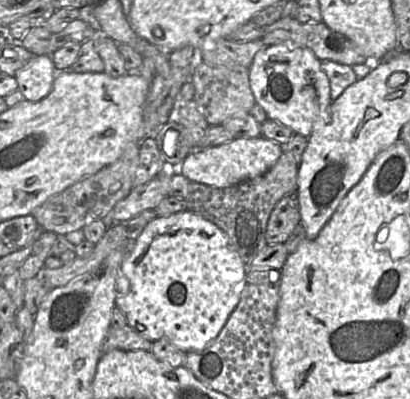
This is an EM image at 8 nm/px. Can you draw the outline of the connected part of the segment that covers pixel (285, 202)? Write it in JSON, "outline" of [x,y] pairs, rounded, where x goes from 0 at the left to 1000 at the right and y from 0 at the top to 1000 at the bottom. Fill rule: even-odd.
{"outline":[[[720,479],[695,489],[663,526],[646,586],[651,614],[695,609],[732,556],[732,521]]]}

